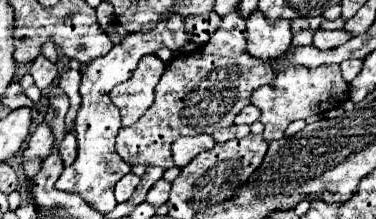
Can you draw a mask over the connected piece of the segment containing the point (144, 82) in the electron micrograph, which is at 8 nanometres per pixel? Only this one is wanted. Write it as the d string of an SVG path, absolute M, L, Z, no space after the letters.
M147 54L139 60L133 76L111 90L111 102L119 108L123 126L133 126L149 110L163 70L165 64L155 54Z

